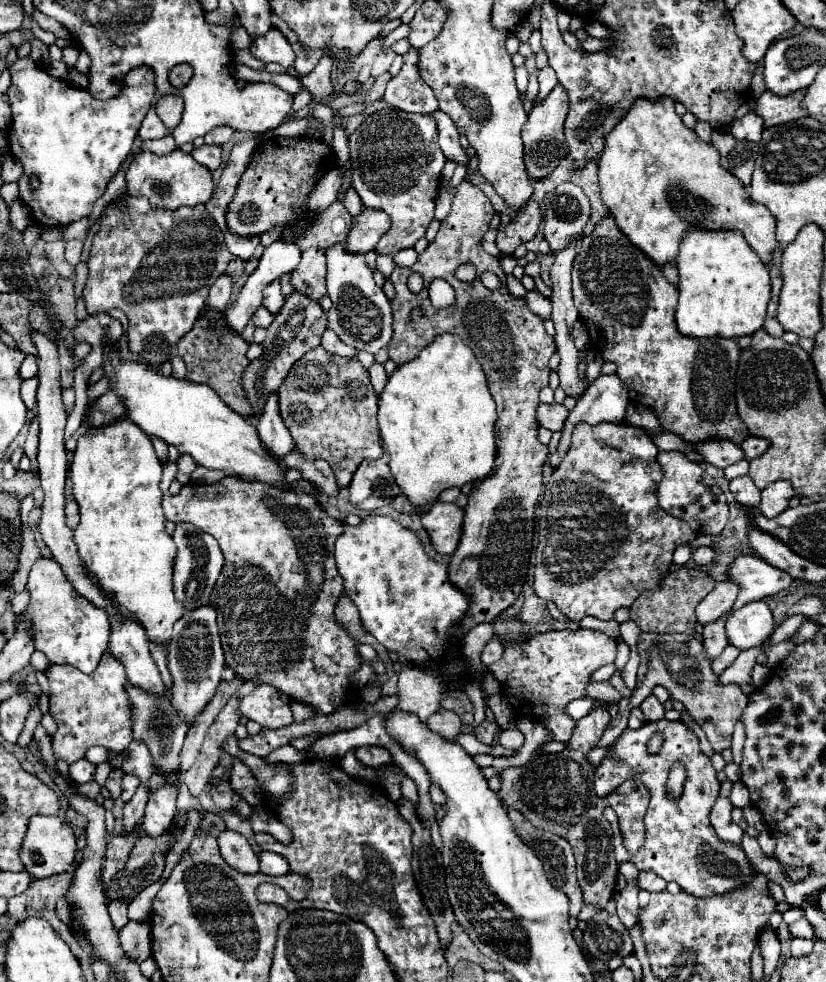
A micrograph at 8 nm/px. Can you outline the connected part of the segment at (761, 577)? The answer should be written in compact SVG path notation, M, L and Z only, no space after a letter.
M754 554L736 556L728 568L728 578L740 586L734 608L778 594L790 588L794 582L786 572L780 572L778 568L770 566L760 556Z

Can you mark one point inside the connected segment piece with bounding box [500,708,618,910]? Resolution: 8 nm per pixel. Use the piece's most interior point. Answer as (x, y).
(555, 793)

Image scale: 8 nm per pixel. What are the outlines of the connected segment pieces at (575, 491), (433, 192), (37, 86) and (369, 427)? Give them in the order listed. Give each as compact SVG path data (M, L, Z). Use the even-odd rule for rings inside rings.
M602 422L602 424L596 424L596 426L590 426L590 424L578 424L572 432L572 442L570 442L570 448L566 452L566 456L562 458L562 462L558 464L558 468L554 470L552 474L552 482L546 482L544 484L544 492L540 494L538 498L538 504L536 504L536 528L538 528L538 544L536 544L536 570L534 570L534 592L542 598L542 600L552 600L558 610L578 622L582 620L584 616L594 616L594 618L600 618L600 620L612 620L614 612L622 606L630 608L632 602L646 590L658 590L662 580L664 580L664 574L670 570L670 564L672 564L672 554L678 546L682 544L690 544L694 538L696 538L696 532L692 532L692 528L684 522L684 520L676 520L674 516L668 516L668 512L664 512L660 506L658 506L658 498L656 498L656 492L654 492L654 484L660 482L660 466L656 464L656 454L658 454L658 448L654 446L652 438L642 430L642 428L636 428L636 426L624 426L624 424L608 424L608 422Z
M386 108L370 114L358 130L350 136L350 168L352 186L358 192L362 204L372 210L382 210L392 218L392 228L376 244L376 254L396 254L398 250L412 248L420 238L424 238L430 222L434 220L434 202L438 196L438 176L444 168L444 154L436 144L438 124L430 114L410 114L396 108Z
M28 56L26 58L18 58L12 66L10 66L10 74L12 74L12 86L8 88L8 98L10 98L10 104L12 104L12 124L10 124L10 130L8 130L8 142L10 142L10 152L22 162L24 166L24 176L18 180L20 184L20 198L24 204L30 206L34 218L42 224L42 226L68 226L80 218L86 218L90 216L92 208L94 208L94 202L104 194L108 182L114 178L114 174L118 172L118 168L122 166L122 162L132 154L132 144L134 144L134 138L138 134L138 128L152 104L152 98L154 98L154 92L156 92L156 86L154 86L154 76L150 72L150 68L136 68L132 70L126 78L124 78L124 90L120 96L112 98L112 100L96 100L88 90L76 90L72 88L66 80L60 80L60 78L52 78L48 72L44 72L44 68L40 64L36 64L34 60L30 60ZM36 176L40 180L40 186L36 190L30 188L30 178Z
M322 346L310 350L290 368L278 390L278 406L296 450L306 460L326 460L340 488L350 484L360 460L380 458L384 454L376 422L378 398L358 358L332 356Z

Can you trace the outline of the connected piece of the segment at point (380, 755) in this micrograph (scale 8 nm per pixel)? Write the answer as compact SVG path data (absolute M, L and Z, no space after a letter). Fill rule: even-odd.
M360 746L360 748L354 750L354 754L356 754L356 758L358 758L364 766L374 768L374 770L382 768L382 764L386 764L386 762L392 760L390 752L388 752L386 748L380 748L380 746Z

